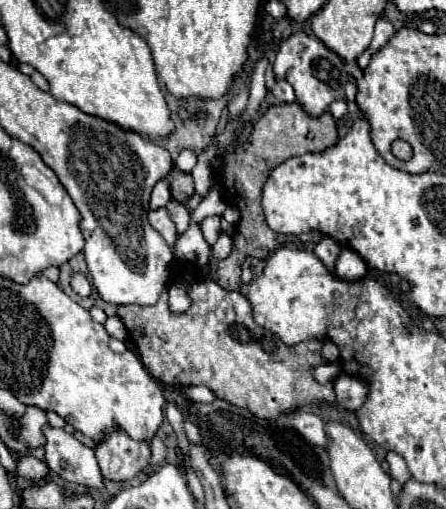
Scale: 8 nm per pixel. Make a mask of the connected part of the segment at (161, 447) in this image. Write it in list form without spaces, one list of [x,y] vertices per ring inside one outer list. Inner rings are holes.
[[[155,436],[153,438],[153,442],[151,442],[151,462],[153,464],[159,464],[159,462],[163,462],[163,458],[165,458],[165,454],[167,454],[167,448],[165,448],[165,444]]]

